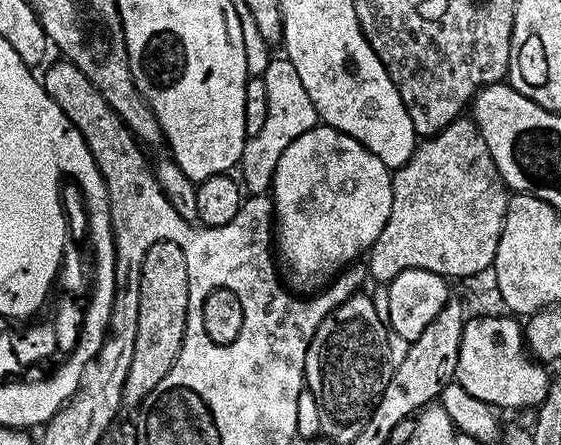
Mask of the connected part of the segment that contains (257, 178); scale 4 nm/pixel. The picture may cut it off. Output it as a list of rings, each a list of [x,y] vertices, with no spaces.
[[[279,57],[276,63],[275,60],[268,62],[265,80],[268,89],[268,121],[259,136],[248,138],[241,164],[242,186],[252,196],[267,195],[274,188],[277,165],[285,149],[289,149],[293,141],[297,141],[321,123],[309,93],[305,93],[305,85],[301,85],[301,77],[297,77],[297,69],[293,69],[293,65],[287,62],[286,58]]]

